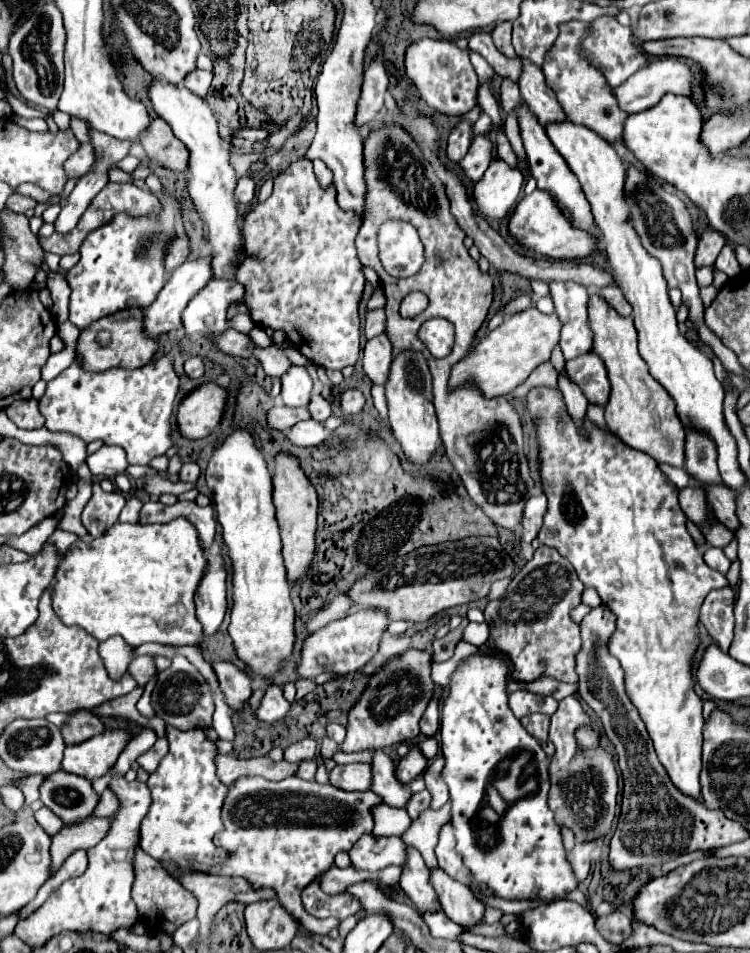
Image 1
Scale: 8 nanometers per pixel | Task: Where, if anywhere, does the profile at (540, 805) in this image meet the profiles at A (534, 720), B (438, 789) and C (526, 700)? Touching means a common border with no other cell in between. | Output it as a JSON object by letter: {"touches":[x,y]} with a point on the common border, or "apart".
{"A":{"touches":[528,731]},"B":{"touches":[442,777]},"C":{"touches":[511,708]}}

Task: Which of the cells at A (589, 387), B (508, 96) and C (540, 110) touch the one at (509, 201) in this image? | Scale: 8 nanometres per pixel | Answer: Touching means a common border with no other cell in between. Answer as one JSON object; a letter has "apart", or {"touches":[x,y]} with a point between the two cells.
{"A":"apart","B":"apart","C":"apart"}

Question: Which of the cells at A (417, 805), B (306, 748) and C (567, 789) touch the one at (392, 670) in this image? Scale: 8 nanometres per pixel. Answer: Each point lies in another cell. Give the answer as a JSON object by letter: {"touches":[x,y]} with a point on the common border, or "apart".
{"A":"apart","B":"apart","C":"apart"}

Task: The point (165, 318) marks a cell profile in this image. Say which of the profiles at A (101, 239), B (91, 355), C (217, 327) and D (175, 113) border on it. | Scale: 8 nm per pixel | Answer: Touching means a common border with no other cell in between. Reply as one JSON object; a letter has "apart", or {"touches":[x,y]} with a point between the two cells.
{"A":{"touches":[157,295]},"B":{"touches":[143,328]},"C":{"touches":[191,300]},"D":{"touches":[210,266]}}

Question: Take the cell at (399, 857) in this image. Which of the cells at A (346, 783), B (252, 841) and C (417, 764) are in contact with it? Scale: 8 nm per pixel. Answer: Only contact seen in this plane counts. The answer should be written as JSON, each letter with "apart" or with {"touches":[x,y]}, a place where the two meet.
{"A":"apart","B":{"touches":[358,839]},"C":"apart"}

